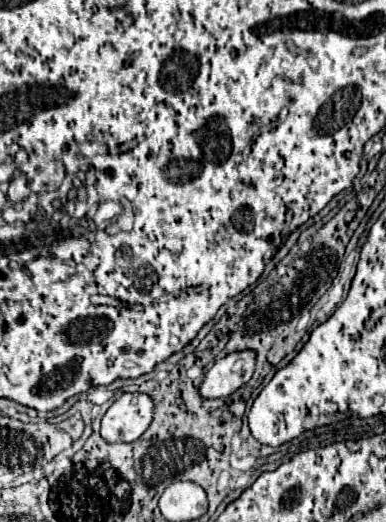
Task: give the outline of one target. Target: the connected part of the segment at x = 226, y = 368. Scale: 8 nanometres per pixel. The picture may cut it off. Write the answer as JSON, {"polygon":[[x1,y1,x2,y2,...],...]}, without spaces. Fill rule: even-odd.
{"polygon":[[252,351,230,353,224,359,216,361,214,367,206,373,202,387,200,387,200,395,204,399,228,397,250,381,252,371,254,371,254,353]]}

